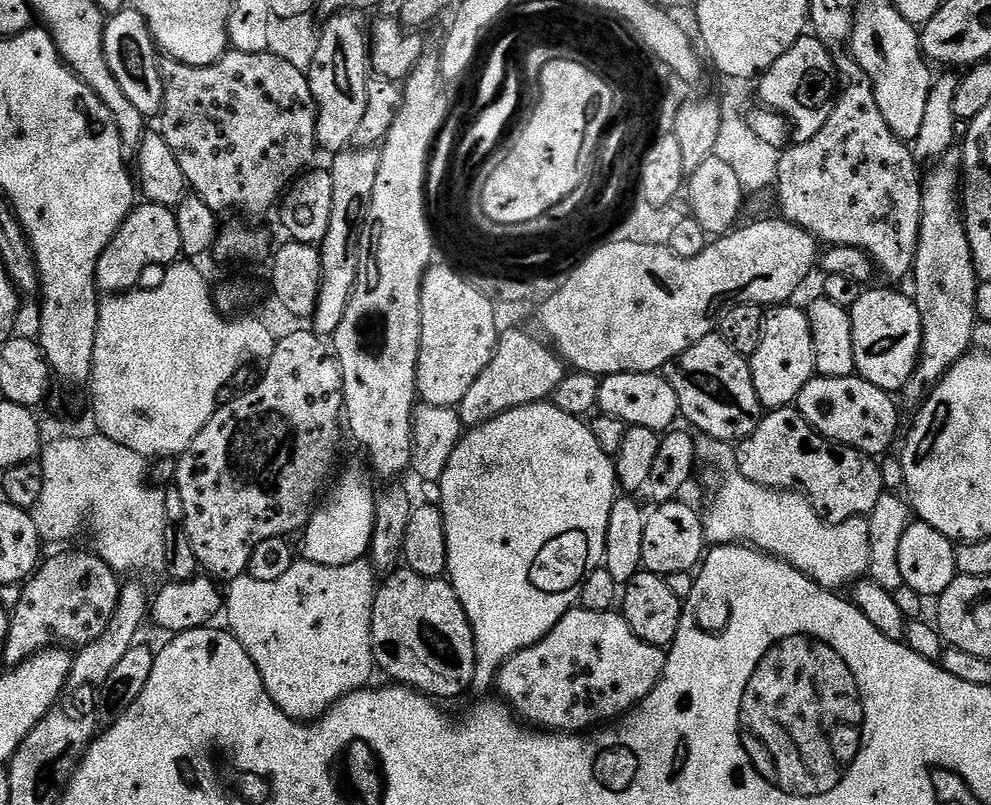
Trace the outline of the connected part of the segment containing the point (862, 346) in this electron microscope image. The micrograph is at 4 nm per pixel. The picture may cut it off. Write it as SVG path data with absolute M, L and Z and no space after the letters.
M869 287L861 291L852 313L855 375L889 394L899 393L916 373L922 346L922 322L916 301L892 288Z

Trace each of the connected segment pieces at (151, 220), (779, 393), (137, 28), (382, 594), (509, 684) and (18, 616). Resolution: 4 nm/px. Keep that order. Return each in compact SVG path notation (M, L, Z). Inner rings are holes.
M147 202L133 207L132 213L120 223L116 237L106 246L96 267L96 283L104 294L119 294L141 283L140 275L155 264L175 264L182 256L182 234L178 234L178 222L173 209Z
M776 306L764 317L762 342L750 358L754 390L766 410L795 405L802 390L817 375L812 327L803 307Z
M131 6L111 13L104 25L104 53L114 78L118 78L118 86L122 86L122 94L130 98L135 109L140 110L145 118L159 117L164 107L164 83L160 73L162 60L146 18Z
M406 566L397 567L383 577L382 583L377 587L374 606L372 607L372 658L377 669L380 668L389 676L389 681L415 688L417 692L429 697L460 696L476 680L476 643L470 622L466 618L466 610L462 610L462 602L447 579L434 576L423 576L412 572Z
M577 606L573 608L572 611L567 612L565 616L556 623L554 630L550 630L550 634L546 634L546 638L542 638L538 643L534 646L530 646L526 650L514 654L504 663L498 673L501 692L499 692L499 695L511 705L515 715L519 717L521 721L527 722L537 729L547 730L549 732L580 734L585 730L595 729L601 722L615 721L617 718L623 716L625 712L632 711L633 707L639 704L641 700L645 700L650 694L650 690L654 690L654 686L660 681L660 677L664 675L665 659L665 649L656 648L653 644L642 642L642 638L638 638L630 630L630 626L624 621L624 617L619 611L592 612L590 609Z
M60 550L57 556L52 556L43 561L40 567L28 577L26 583L23 585L22 591L24 593L20 596L20 601L16 604L16 609L13 607L10 612L10 623L8 626L8 637L6 638L6 646L2 649L2 656L4 656L5 665L15 666L24 660L28 660L34 653L41 652L44 648L53 646L83 646L88 644L101 636L106 630L106 626L110 624L110 618L114 618L114 606L118 606L118 598L120 597L120 585L122 583L121 577L113 570L101 556L96 555L95 551L88 550L88 552L64 552L68 550Z

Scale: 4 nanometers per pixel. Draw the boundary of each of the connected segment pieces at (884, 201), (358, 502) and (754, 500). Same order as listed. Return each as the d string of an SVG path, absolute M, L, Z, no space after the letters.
M837 55L835 57L836 67L839 75L848 79L848 85L843 85L842 91L839 93L838 99L832 105L832 113L830 118L826 118L826 126L822 126L822 130L818 130L818 134L814 134L814 138L810 138L801 144L793 143L791 146L785 147L780 153L780 161L778 162L778 170L774 183L774 191L780 195L780 212L779 215L783 219L789 220L792 224L797 224L802 230L806 230L815 236L817 241L823 242L828 246L854 246L858 250L862 250L876 264L877 269L881 273L884 272L892 280L900 280L904 275L913 271L916 262L916 251L918 250L918 238L920 237L920 223L922 222L922 172L918 167L917 160L912 156L912 149L905 141L899 140L890 130L890 126L886 126L886 118L882 118L882 110L878 110L878 102L876 95L872 89L872 80L866 74L866 70L862 70L862 66L858 66L858 62L853 60L851 55Z
M348 468L341 474L340 481L338 476L331 485L332 493L330 488L322 503L313 511L308 525L302 529L303 559L322 566L346 566L369 555L378 496L375 491L372 493L372 488L368 485L369 473L365 472L360 468Z
M708 440L703 445L702 456L709 460L714 467L720 468L724 481L716 492L716 501L712 504L708 516L703 517L704 538L709 545L718 544L747 544L757 548L759 552L766 552L770 556L777 556L794 566L802 574L810 577L815 584L821 584L829 590L844 590L855 585L867 573L870 566L870 526L863 516L855 516L841 524L827 524L821 520L819 514L813 510L812 503L807 496L796 490L781 490L767 488L761 484L750 482L736 469L736 453L731 443L723 440Z

